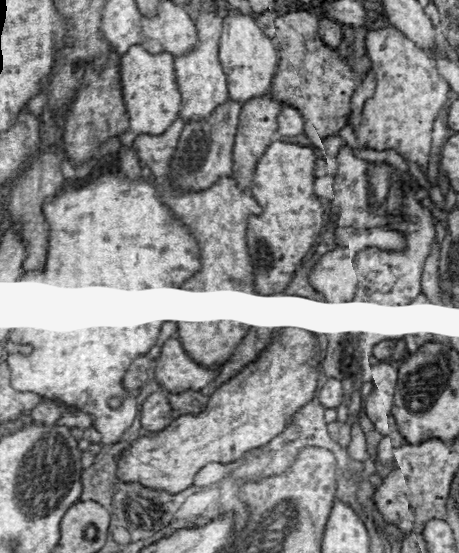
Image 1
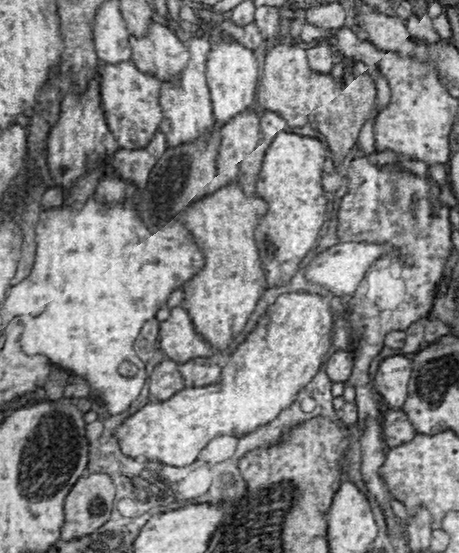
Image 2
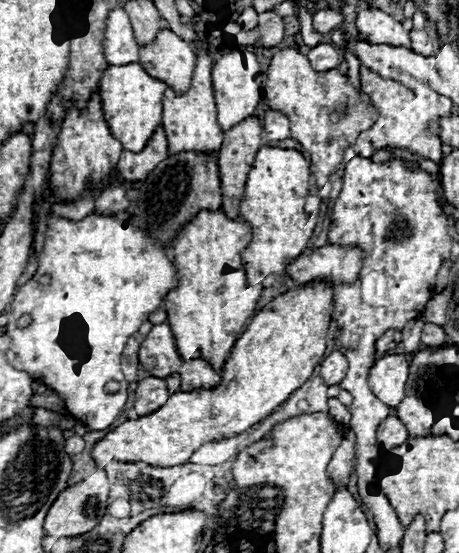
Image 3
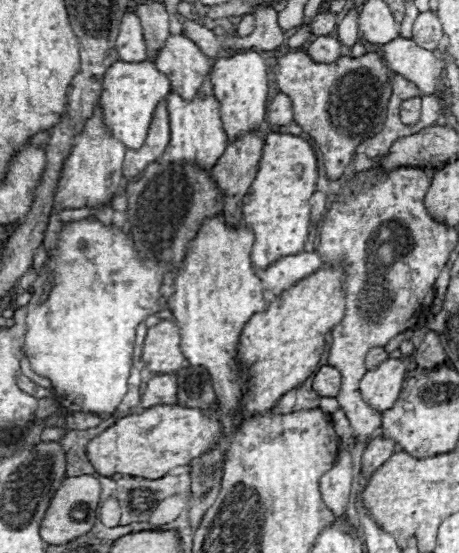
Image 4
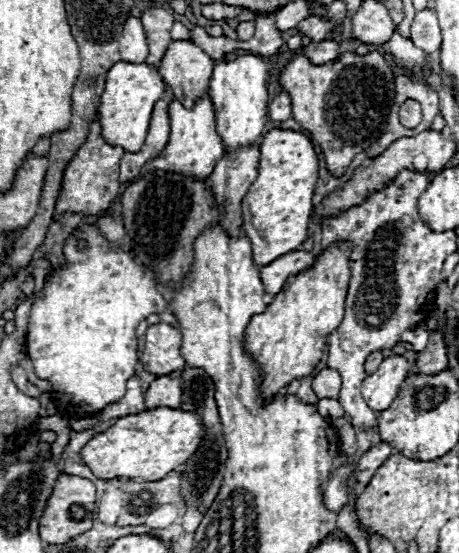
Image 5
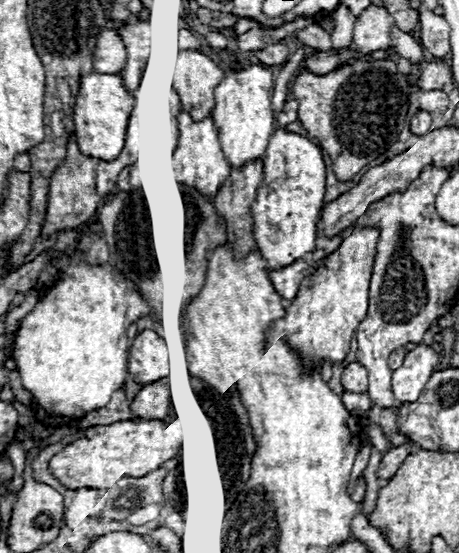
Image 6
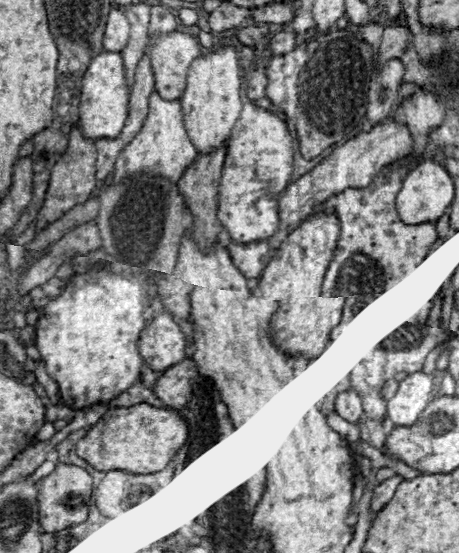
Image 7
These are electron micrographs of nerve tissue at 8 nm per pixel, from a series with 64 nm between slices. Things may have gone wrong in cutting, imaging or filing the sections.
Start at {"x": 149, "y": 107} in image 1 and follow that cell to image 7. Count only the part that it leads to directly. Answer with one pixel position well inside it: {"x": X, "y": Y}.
{"x": 103, "y": 97}

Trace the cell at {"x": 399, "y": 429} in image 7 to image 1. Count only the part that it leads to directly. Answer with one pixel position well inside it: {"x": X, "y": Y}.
{"x": 435, "y": 391}

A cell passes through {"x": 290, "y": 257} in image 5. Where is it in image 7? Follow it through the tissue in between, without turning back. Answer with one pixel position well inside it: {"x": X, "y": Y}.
{"x": 250, "y": 259}

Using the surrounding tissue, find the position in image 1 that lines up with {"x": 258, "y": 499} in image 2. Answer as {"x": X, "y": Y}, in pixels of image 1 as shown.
{"x": 251, "y": 524}

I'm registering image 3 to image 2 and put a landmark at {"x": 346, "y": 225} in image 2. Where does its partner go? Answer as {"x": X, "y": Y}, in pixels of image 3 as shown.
{"x": 342, "y": 226}

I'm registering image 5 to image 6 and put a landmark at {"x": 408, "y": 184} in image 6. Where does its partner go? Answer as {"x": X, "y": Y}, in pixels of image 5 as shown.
{"x": 388, "y": 192}

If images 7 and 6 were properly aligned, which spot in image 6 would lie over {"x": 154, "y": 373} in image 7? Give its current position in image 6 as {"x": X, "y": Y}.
{"x": 136, "y": 389}

